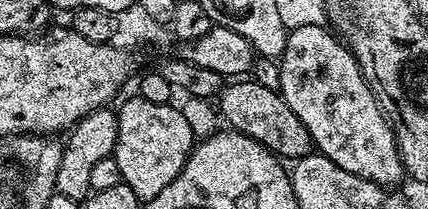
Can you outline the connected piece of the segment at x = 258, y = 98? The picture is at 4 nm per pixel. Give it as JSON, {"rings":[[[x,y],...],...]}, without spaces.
{"rings":[[[251,78],[234,80],[227,83],[220,91],[216,106],[221,119],[233,131],[238,131],[260,142],[270,152],[288,162],[295,162],[311,153],[313,140],[300,118],[284,102],[277,90],[264,88]]]}

